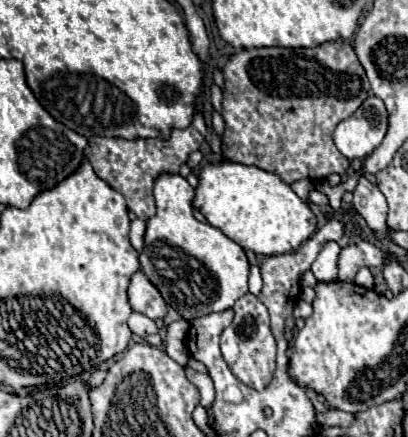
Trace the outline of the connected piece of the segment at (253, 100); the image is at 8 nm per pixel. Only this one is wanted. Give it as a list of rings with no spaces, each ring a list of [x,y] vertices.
[[[325,42],[315,48],[251,48],[233,54],[225,68],[223,120],[225,132],[221,140],[223,156],[231,162],[253,164],[263,170],[277,172],[287,184],[301,178],[325,180],[329,174],[345,174],[351,166],[333,144],[333,128],[349,118],[369,96],[369,80],[361,68],[357,54],[347,42]]]

